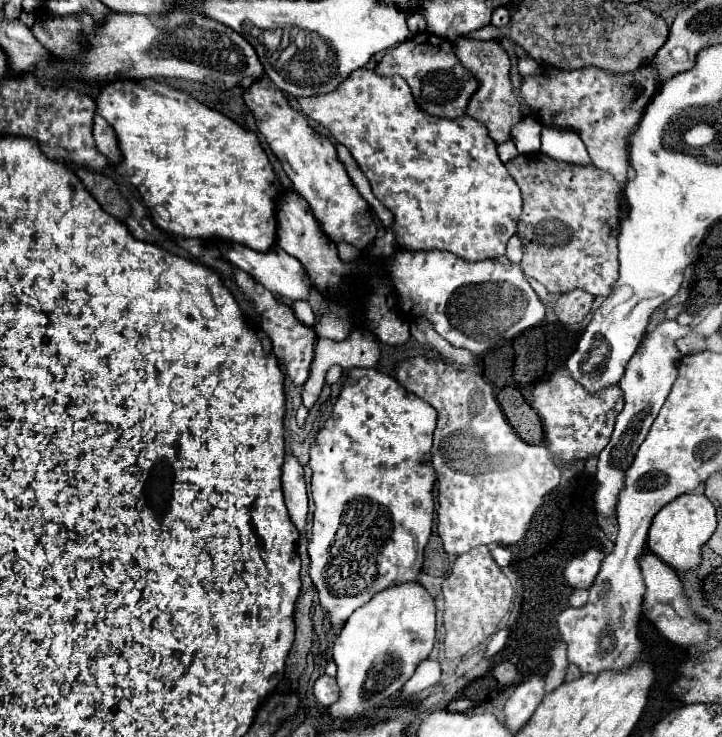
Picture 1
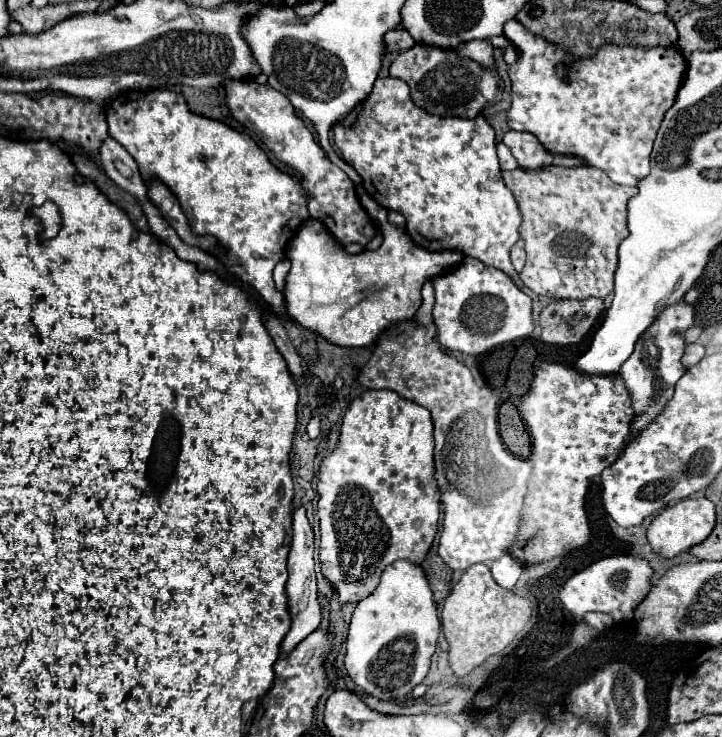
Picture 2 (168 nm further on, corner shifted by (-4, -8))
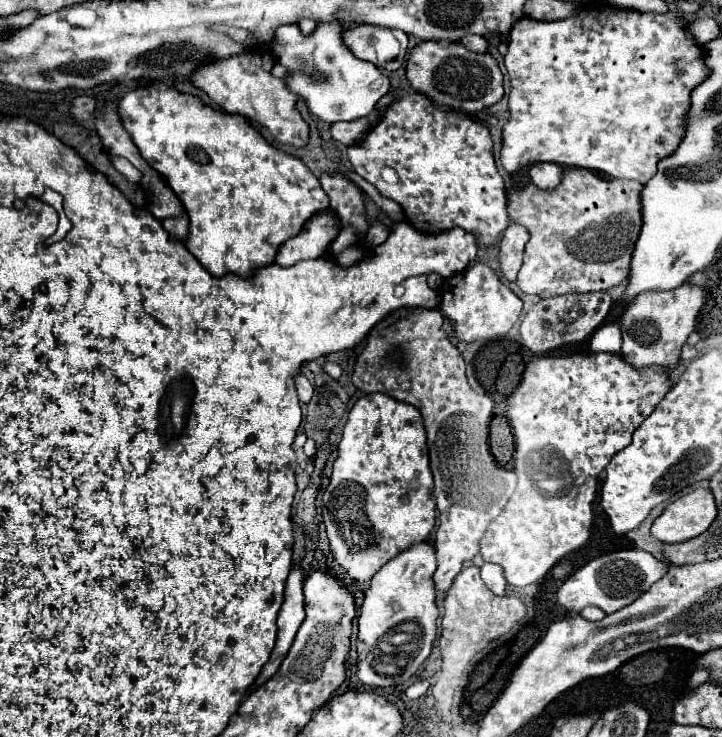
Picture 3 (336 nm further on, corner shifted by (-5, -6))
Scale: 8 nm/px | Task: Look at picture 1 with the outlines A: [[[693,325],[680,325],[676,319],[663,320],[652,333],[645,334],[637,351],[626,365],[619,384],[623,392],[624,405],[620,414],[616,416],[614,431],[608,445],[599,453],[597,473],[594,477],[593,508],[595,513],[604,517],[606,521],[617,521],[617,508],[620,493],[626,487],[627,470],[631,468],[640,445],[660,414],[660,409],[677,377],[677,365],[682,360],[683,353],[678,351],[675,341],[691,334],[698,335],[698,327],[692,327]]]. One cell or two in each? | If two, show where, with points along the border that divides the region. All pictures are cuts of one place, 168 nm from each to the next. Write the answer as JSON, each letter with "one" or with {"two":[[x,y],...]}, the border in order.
{"A":"one"}

